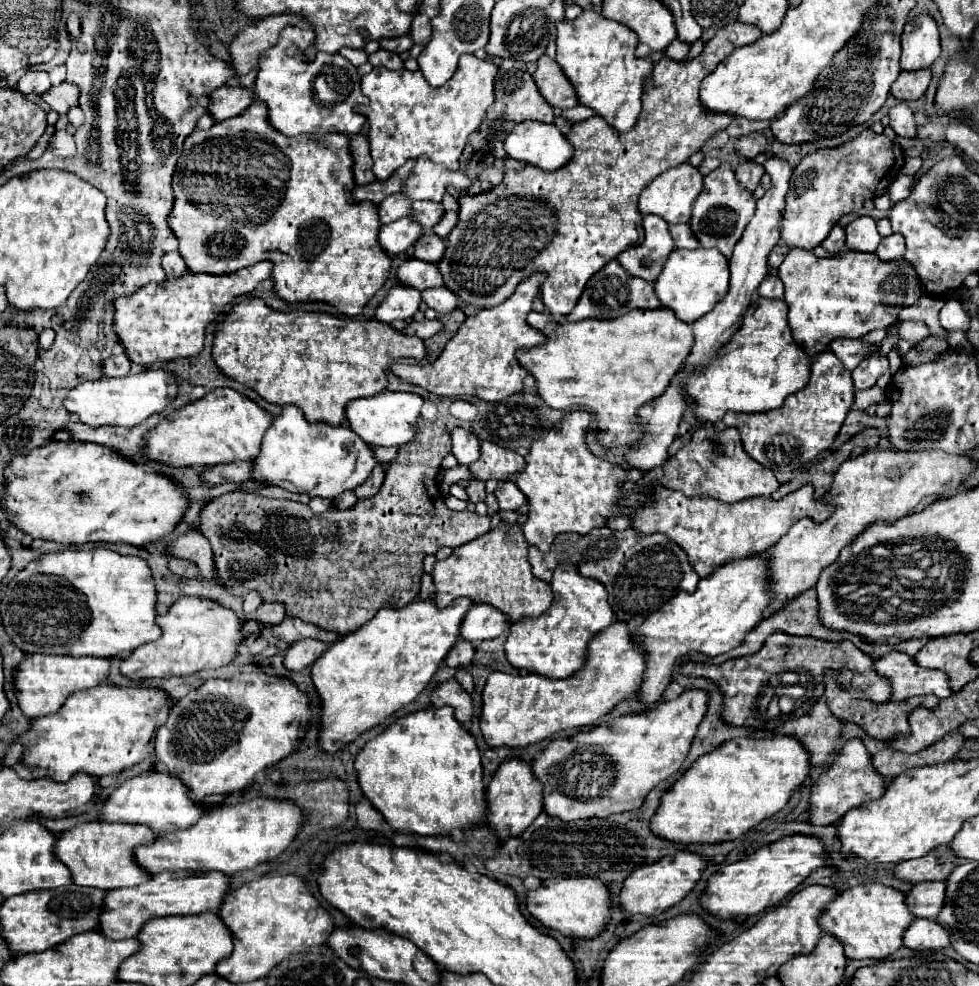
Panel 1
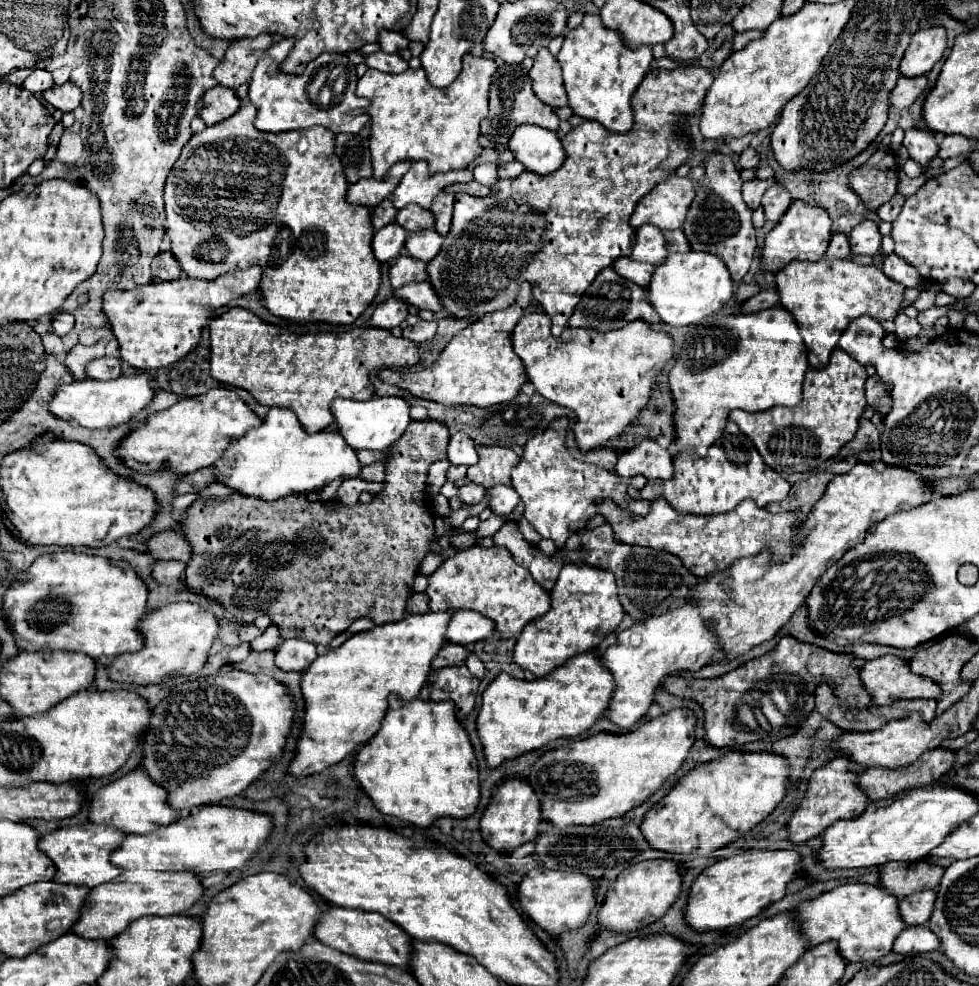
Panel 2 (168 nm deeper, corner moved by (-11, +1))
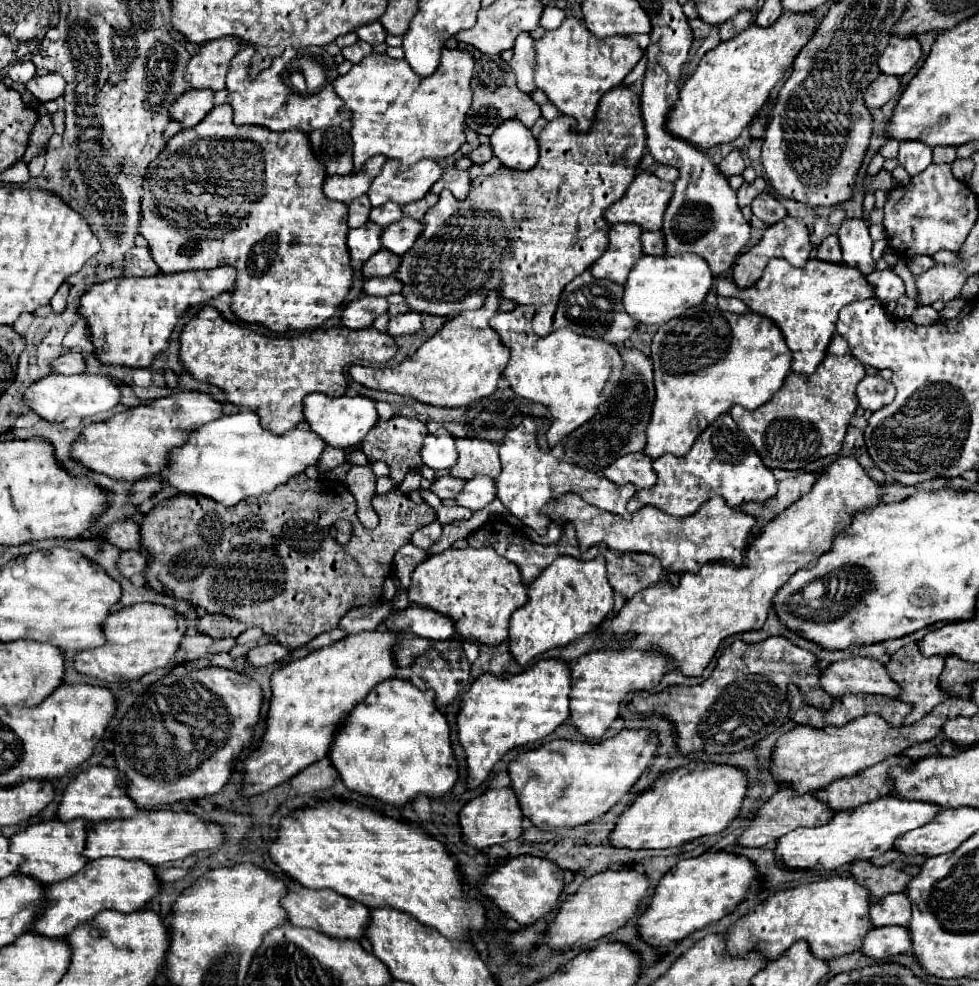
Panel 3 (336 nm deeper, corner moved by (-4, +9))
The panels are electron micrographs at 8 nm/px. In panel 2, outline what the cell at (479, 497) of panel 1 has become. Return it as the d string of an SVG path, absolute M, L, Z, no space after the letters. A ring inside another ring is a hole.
M468 483L468 485L462 485L462 487L460 487L458 497L460 497L466 505L474 505L474 503L480 503L480 501L482 501L484 493L486 493L486 489L484 489L482 485Z

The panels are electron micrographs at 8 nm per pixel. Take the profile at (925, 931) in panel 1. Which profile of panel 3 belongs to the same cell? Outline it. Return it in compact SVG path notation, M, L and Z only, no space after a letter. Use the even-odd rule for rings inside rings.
M881 927L865 935L861 953L871 959L885 959L893 955L909 955L909 931L905 927Z

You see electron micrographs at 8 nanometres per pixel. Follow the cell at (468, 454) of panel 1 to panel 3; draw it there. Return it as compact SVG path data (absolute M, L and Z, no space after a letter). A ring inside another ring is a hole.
M437 429L433 435L425 437L423 447L421 447L423 465L431 467L433 471L451 469L455 459L457 459L455 439L445 429Z

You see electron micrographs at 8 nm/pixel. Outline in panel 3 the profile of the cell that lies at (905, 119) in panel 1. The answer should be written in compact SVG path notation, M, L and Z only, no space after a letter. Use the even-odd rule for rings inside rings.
M903 141L899 145L899 165L915 177L917 173L925 171L931 163L931 149L927 145L921 145L921 141Z

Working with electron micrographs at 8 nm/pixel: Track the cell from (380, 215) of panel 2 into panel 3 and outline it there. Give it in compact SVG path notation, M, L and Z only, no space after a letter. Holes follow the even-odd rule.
M365 195L359 197L359 199L355 199L355 201L351 201L349 203L347 225L349 227L361 227L361 225L365 225L367 219L369 219L369 209L371 209L371 205L369 205L369 199Z

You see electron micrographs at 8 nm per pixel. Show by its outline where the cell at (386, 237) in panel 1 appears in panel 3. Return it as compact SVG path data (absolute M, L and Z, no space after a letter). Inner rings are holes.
M367 221L363 227L349 229L347 247L353 261L367 261L377 249L381 249L381 227Z

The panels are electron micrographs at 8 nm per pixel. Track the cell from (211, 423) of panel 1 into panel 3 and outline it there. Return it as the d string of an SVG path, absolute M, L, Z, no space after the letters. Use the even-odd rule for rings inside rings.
M183 391L171 397L141 403L127 411L121 411L105 421L91 423L81 429L81 435L71 445L71 459L83 467L103 473L117 481L139 481L143 477L159 475L165 469L169 449L183 445L189 433L213 419L221 417L221 403L213 401L205 393Z

